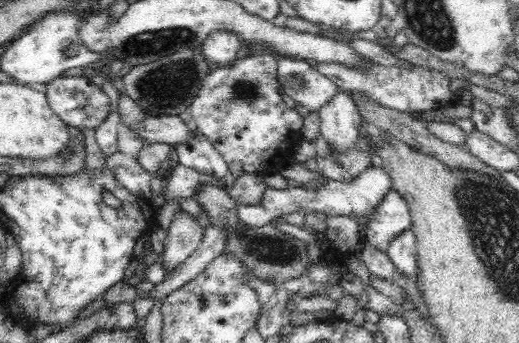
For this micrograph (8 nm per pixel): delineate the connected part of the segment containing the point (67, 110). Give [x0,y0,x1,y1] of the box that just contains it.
[42,76,112,132]

